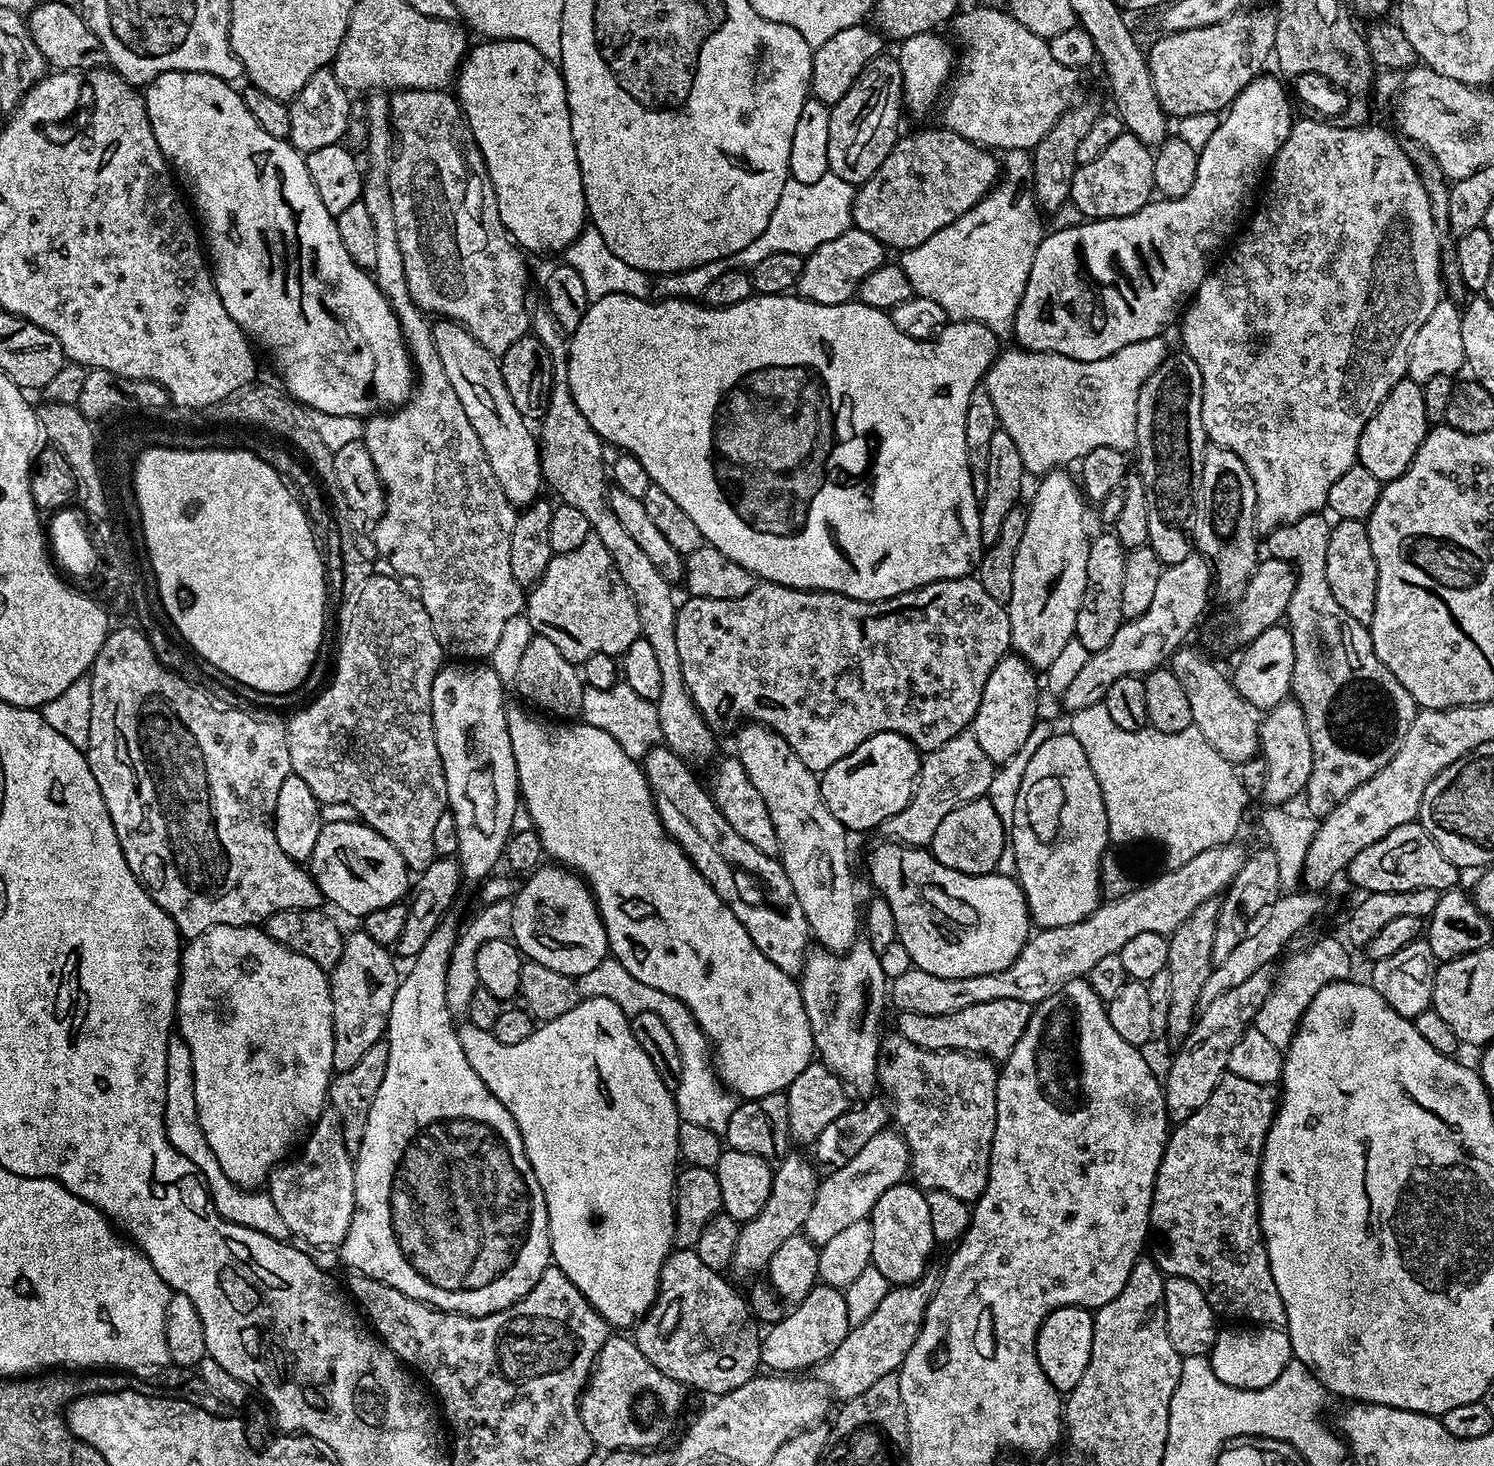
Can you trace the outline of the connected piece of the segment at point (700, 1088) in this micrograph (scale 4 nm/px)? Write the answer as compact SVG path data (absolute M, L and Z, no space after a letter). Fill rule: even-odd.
M606 958L598 962L598 966L590 970L590 974L576 977L576 985L581 997L610 998L610 1002L614 1002L614 1006L618 1006L618 1010L622 1010L630 1018L643 1012L658 1014L658 1018L666 1022L670 1034L674 1034L674 1043L682 1058L682 1078L674 1090L676 1109L681 1121L694 1122L697 1126L706 1126L706 1130L724 1133L738 1100L718 1079L708 1036L700 1029L690 1009L678 998L662 994L662 990L654 990L654 986L646 986L646 982L638 982L638 978L634 978L634 974L630 974L630 970L626 970L626 966L622 966L622 962L615 958Z

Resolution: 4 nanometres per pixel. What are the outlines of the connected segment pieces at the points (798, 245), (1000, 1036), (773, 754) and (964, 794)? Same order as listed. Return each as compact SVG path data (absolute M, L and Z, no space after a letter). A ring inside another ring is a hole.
M828 171L818 182L798 182L789 179L782 186L782 194L778 197L778 206L774 206L774 214L770 214L770 223L766 230L746 246L746 250L738 250L738 254L730 254L730 258L722 258L718 262L706 262L706 266L694 266L690 270L678 270L657 275L652 281L652 296L657 300L696 300L703 297L706 286L735 268L751 270L762 258L770 254L798 254L805 257L818 250L822 242L830 242L838 238L852 223L852 197L854 186Z
M998 998L994 1002L978 1002L954 1014L910 1014L901 1012L895 1018L895 1035L906 1038L914 1046L931 1052L970 1052L987 1056L993 1062L1003 1062L1012 1053L1026 1022L1030 1022L1033 1005L1018 998Z
M748 722L735 736L735 759L742 762L758 794L762 794L766 810L770 810L770 822L774 822L778 834L778 859L784 865L786 878L790 878L790 886L794 886L794 894L798 894L798 902L802 902L809 933L821 949L846 951L856 943L862 920L858 908L856 912L856 884L848 861L849 833L830 814L820 793L820 776L809 770L806 762L772 728Z
M971 731L960 732L950 738L948 744L943 744L921 759L916 789L912 791L910 802L882 825L882 832L892 842L903 842L909 846L931 845L934 830L938 830L942 818L946 818L950 810L954 810L959 804L987 797L993 771L992 760L982 754L982 746L978 746Z

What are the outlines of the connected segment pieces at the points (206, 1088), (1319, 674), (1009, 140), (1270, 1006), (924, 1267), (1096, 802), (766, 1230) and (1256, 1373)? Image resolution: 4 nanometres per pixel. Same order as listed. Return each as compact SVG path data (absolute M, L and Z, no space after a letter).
M214 926L183 945L180 953L180 990L176 994L176 1024L179 1036L184 1039L186 1046L190 1046L192 1055L196 1116L210 1150L214 1150L214 1158L218 1158L218 1166L222 1166L222 1174L226 1174L226 1178L230 1178L230 1182L240 1188L259 1189L267 1181L272 1169L289 1155L288 1147L311 1129L326 1108L328 1086L334 1075L334 1026L329 973L310 962L310 958L302 958L302 954L274 942L274 938L270 938L263 927Z
M1315 512L1306 514L1306 518L1298 518L1298 522L1278 526L1266 536L1266 540L1268 540L1267 555L1274 560L1285 560L1296 569L1294 594L1290 594L1290 606L1286 613L1286 627L1294 642L1294 678L1292 679L1291 695L1296 704L1304 711L1306 730L1309 731L1310 745L1313 746L1313 769L1310 771L1308 785L1303 790L1302 800L1308 803L1307 811L1316 818L1329 816L1355 788L1362 786L1362 782L1374 778L1374 774L1378 774L1382 770L1382 766L1386 766L1386 762L1390 762L1390 758L1394 758L1394 754L1398 754L1398 746L1402 746L1402 738L1406 738L1406 730L1410 730L1410 722L1414 722L1418 711L1416 699L1410 694L1410 690L1406 690L1406 686L1402 686L1402 682L1398 682L1398 678L1394 678L1394 674L1390 674L1390 670L1386 670L1386 666L1378 658L1378 654L1374 654L1371 631L1362 622L1354 622L1354 618L1350 618L1350 614L1346 614L1346 610L1342 610L1342 606L1338 606L1334 594L1330 594L1330 582L1326 582L1326 546L1330 546L1331 533L1332 524L1329 517Z
M980 6L968 11L962 10L952 18L950 29L956 34L963 52L961 58L959 55L956 71L950 82L952 94L944 106L941 123L943 127L954 130L968 141L989 150L1029 151L1050 132L1059 116L1075 101L1079 73L1077 69L1064 67L1055 61L1045 37L1034 34L1009 11L1002 10Z
M1322 938L1310 948L1292 955L1283 964L1280 972L1277 971L1271 994L1267 996L1266 1002L1259 1008L1253 1020L1253 1027L1261 1031L1265 1039L1269 1039L1275 1048L1287 1049L1305 1010L1324 986L1351 977L1351 951L1344 950L1345 945L1342 942L1341 944L1334 938Z
M911 1182L890 1186L890 1190L886 1190L878 1202L874 1202L868 1221L874 1234L871 1267L877 1268L892 1286L913 1284L922 1279L929 1271L928 1259L932 1256L932 1248L937 1247L925 1193Z
M1057 731L1034 753L1030 763L1026 765L1026 774L1022 774L1022 786L1018 786L1018 803L1014 805L1014 818L1010 825L1010 850L1016 859L1015 879L1020 882L1020 889L1024 891L1024 897L1028 903L1028 914L1032 917L1033 925L1037 929L1053 928L1054 926L1070 926L1074 922L1082 922L1101 903L1100 895L1100 863L1105 852L1109 851L1108 823L1106 822L1106 806L1102 802L1102 790L1098 786L1098 778L1094 778L1094 770L1090 770L1090 762L1086 758L1086 750L1074 738L1071 731Z
M789 1154L779 1161L778 1167L772 1174L770 1198L766 1202L766 1206L762 1206L762 1210L755 1218L741 1223L730 1269L731 1275L737 1281L748 1279L751 1281L756 1278L751 1278L751 1276L756 1276L759 1272L761 1275L767 1269L770 1258L774 1258L778 1246L782 1246L782 1242L786 1242L786 1238L797 1235L803 1229L806 1218L810 1218L810 1210L814 1207L818 1187L818 1175L816 1176L815 1170L817 1171L817 1169L814 1167L813 1161L808 1160L803 1160L802 1157L795 1156L795 1154Z
M1267 1326L1228 1327L1232 1328L1226 1329L1225 1332L1224 1329L1217 1331L1216 1341L1210 1353L1214 1374L1222 1382L1226 1382L1226 1386L1245 1388L1246 1390L1265 1388L1266 1386L1270 1386L1270 1382L1274 1382L1274 1378L1278 1378L1278 1374L1282 1374L1282 1370L1286 1370L1288 1363L1294 1359L1292 1355L1292 1343L1284 1328L1269 1328Z

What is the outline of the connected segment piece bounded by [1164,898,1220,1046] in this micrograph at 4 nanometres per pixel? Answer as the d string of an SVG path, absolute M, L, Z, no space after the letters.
M1207 899L1190 914L1186 921L1172 932L1168 939L1167 969L1170 974L1170 1005L1167 1015L1167 1030L1164 1033L1172 1046L1179 1046L1192 1029L1198 1014L1202 986L1214 967L1213 936L1217 916L1220 913L1220 900Z

